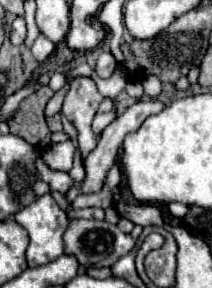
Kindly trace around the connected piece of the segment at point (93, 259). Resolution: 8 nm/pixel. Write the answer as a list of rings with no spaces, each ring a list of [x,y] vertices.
[[[70,220],[70,226],[64,236],[64,246],[68,254],[74,254],[82,266],[112,266],[118,258],[128,254],[134,248],[134,238],[124,234],[118,226],[104,220]]]

